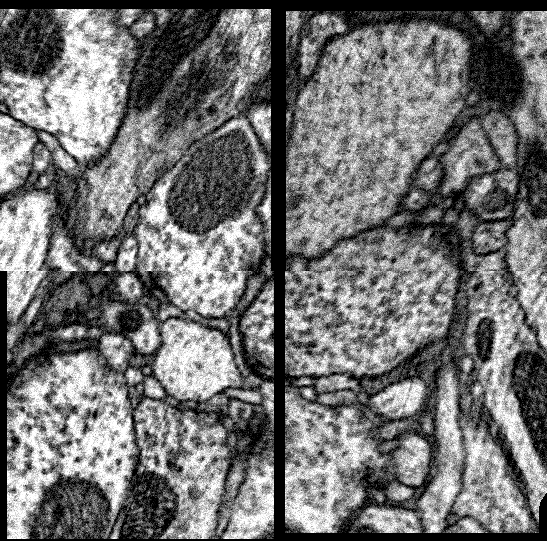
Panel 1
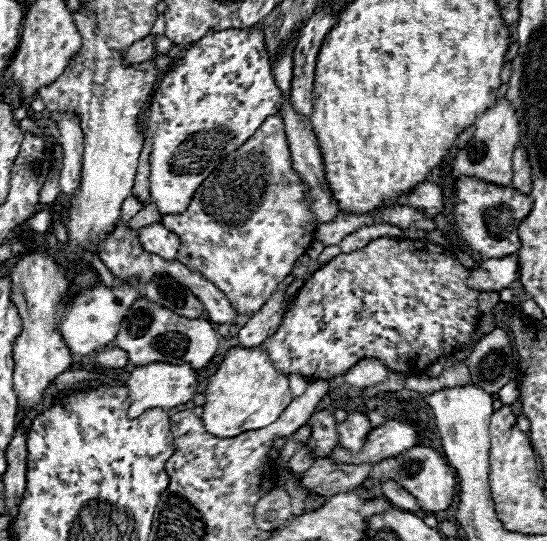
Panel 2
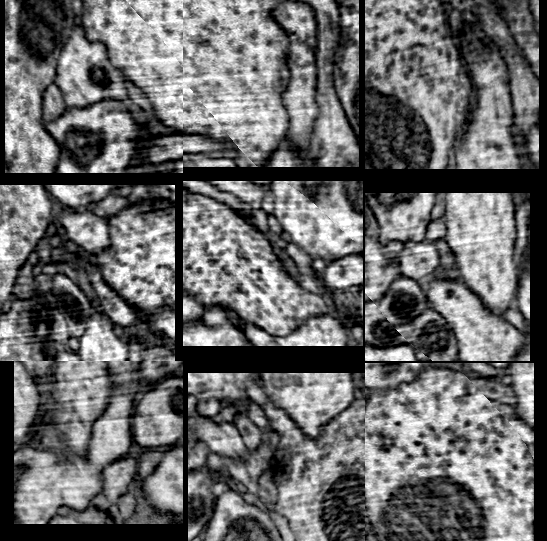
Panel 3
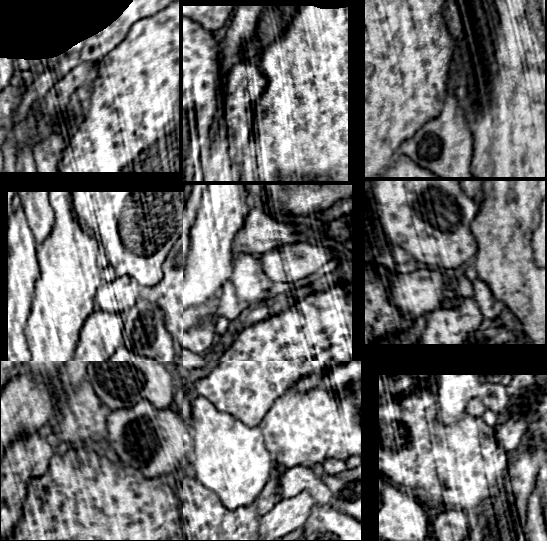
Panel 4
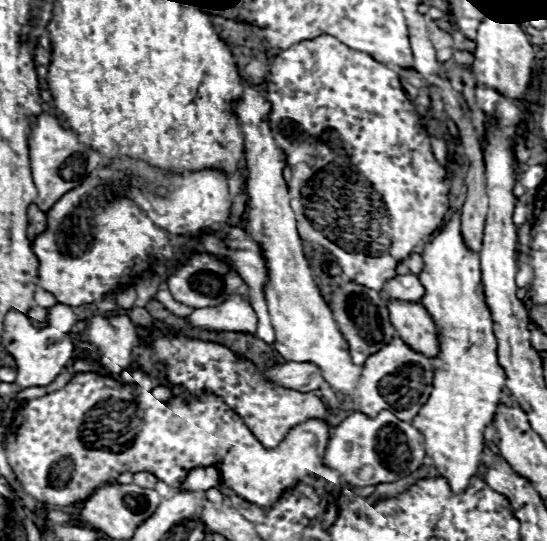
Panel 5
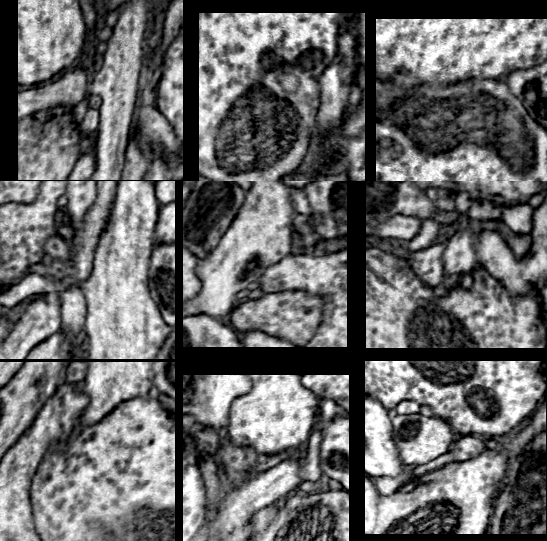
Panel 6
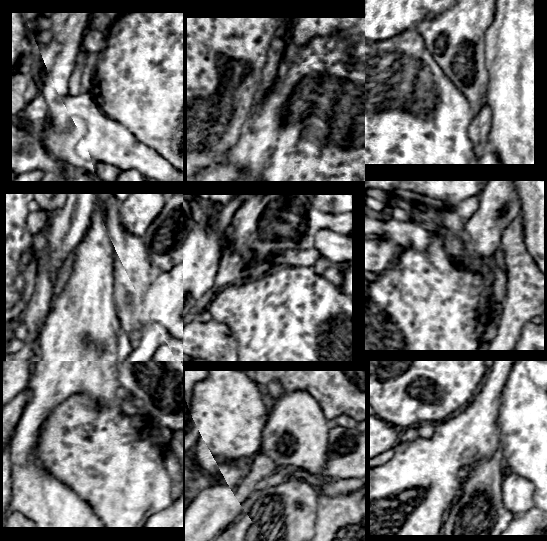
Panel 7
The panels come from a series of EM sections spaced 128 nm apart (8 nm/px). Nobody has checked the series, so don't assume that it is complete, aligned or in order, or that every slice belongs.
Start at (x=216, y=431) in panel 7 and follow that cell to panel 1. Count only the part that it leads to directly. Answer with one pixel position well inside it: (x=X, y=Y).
(x=193, y=363)

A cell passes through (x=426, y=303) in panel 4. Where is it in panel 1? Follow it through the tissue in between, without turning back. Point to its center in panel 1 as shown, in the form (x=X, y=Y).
(x=489, y=235)

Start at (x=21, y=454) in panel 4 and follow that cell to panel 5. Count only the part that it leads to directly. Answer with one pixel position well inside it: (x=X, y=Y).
(x=536, y=533)

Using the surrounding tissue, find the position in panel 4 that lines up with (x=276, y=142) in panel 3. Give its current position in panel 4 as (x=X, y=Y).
(x=252, y=202)

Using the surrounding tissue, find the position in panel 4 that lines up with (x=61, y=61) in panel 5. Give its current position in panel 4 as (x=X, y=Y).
(x=444, y=25)

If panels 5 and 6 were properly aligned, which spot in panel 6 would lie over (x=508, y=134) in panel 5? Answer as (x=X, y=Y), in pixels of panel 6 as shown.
(x=109, y=41)

